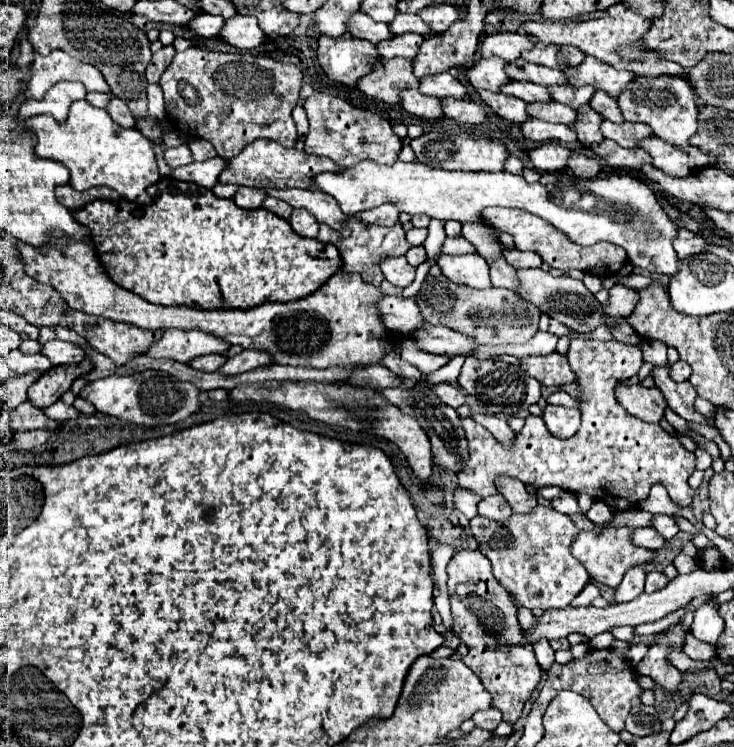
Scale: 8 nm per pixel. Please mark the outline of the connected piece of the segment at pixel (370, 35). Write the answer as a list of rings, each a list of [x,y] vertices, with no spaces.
[[[361,11],[351,15],[351,23],[347,23],[347,29],[357,39],[365,39],[365,41],[371,41],[371,43],[379,43],[379,41],[385,41],[385,39],[393,37],[387,23],[377,23]]]

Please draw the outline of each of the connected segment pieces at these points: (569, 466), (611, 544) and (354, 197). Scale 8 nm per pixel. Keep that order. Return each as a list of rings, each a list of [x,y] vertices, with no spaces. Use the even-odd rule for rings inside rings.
[[[573,339],[569,343],[567,361],[575,371],[579,385],[579,431],[569,439],[557,439],[547,431],[541,417],[529,415],[525,427],[515,437],[515,443],[507,447],[471,417],[459,417],[469,443],[469,459],[463,471],[457,471],[459,487],[489,497],[497,493],[499,477],[513,477],[535,489],[555,485],[571,493],[587,493],[593,499],[607,503],[613,513],[621,513],[637,509],[639,503],[647,499],[651,485],[661,483],[677,505],[691,505],[695,491],[689,487],[687,479],[695,471],[695,455],[659,425],[643,423],[615,401],[615,387],[637,375],[641,369],[643,357],[639,345]]]
[[[605,523],[605,529],[601,531],[581,531],[579,537],[575,537],[575,543],[571,545],[571,553],[573,557],[587,569],[587,573],[591,575],[593,581],[599,581],[607,587],[617,587],[623,579],[623,575],[635,567],[635,565],[645,565],[655,561],[657,553],[655,551],[647,551],[643,547],[637,547],[631,543],[631,533],[633,529],[623,527],[623,529],[611,529],[609,523]]]
[[[363,161],[341,173],[321,173],[315,177],[315,187],[329,193],[341,205],[341,211],[347,215],[357,215],[365,209],[375,209],[383,203],[393,203],[399,211],[409,215],[425,213],[433,219],[447,221],[455,219],[459,223],[483,223],[481,211],[491,205],[499,207],[517,207],[533,215],[539,215],[561,229],[571,241],[579,245],[595,245],[599,241],[615,243],[627,251],[627,259],[641,269],[651,273],[675,275],[679,271],[679,257],[671,245],[675,225],[667,213],[657,203],[653,191],[641,179],[629,175],[611,175],[605,179],[593,179],[583,183],[587,193],[597,195],[597,209],[581,211],[563,205],[563,195],[559,185],[541,185],[527,183],[523,175],[511,175],[507,171],[499,173],[465,173],[465,171],[445,171],[435,169],[425,163],[403,163],[397,161],[391,167],[377,165],[373,161]],[[613,207],[625,209],[625,221],[617,221],[611,215]]]

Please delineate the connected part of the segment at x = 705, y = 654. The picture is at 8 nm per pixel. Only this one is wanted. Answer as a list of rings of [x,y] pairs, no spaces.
[[[687,633],[687,641],[685,641],[683,651],[691,659],[699,659],[699,661],[705,661],[705,659],[713,659],[715,657],[715,647],[713,645],[707,645],[703,641],[697,641],[691,633]]]

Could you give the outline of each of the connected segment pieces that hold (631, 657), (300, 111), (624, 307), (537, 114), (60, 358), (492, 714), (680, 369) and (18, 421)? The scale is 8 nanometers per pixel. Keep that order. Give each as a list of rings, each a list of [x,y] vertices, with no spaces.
[[[631,645],[629,651],[627,651],[627,655],[625,655],[627,663],[631,663],[631,667],[637,667],[637,663],[645,657],[647,649],[649,649],[647,645]]]
[[[297,105],[293,109],[293,119],[295,119],[295,125],[297,125],[297,133],[299,133],[299,139],[305,139],[307,135],[307,115],[305,115],[305,109],[301,105]]]
[[[615,285],[609,289],[609,299],[603,305],[603,311],[611,317],[627,317],[633,311],[637,299],[639,299],[639,295],[635,289]]]
[[[557,101],[529,103],[527,113],[533,119],[541,119],[541,121],[547,121],[547,123],[565,123],[565,125],[573,125],[575,117],[577,117],[575,109],[571,109],[571,107],[563,105],[563,103],[557,103]]]
[[[53,339],[53,341],[47,341],[43,345],[43,351],[41,351],[45,357],[51,359],[53,365],[77,365],[83,361],[83,349],[71,345],[71,343],[65,343],[65,341],[59,341],[59,339]]]
[[[489,707],[489,709],[485,709],[485,711],[475,713],[471,719],[473,719],[473,723],[475,723],[477,727],[481,727],[481,729],[495,729],[495,727],[501,723],[501,713],[499,713],[499,709]]]
[[[677,361],[669,367],[669,377],[675,381],[675,383],[681,383],[681,381],[687,381],[691,377],[691,367],[685,363],[685,361]]]
[[[29,401],[21,403],[19,407],[9,411],[9,427],[11,431],[33,431],[33,429],[57,429],[57,421],[45,417],[45,413],[41,409],[37,409],[35,405],[31,405]]]

